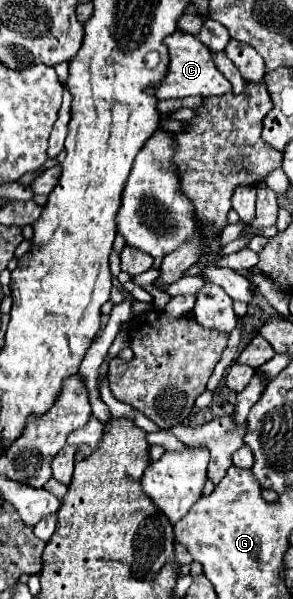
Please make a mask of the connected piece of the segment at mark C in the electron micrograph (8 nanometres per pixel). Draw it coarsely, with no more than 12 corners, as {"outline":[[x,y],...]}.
{"outline":[[196,36],[165,37],[167,75],[157,99],[231,91]]}

